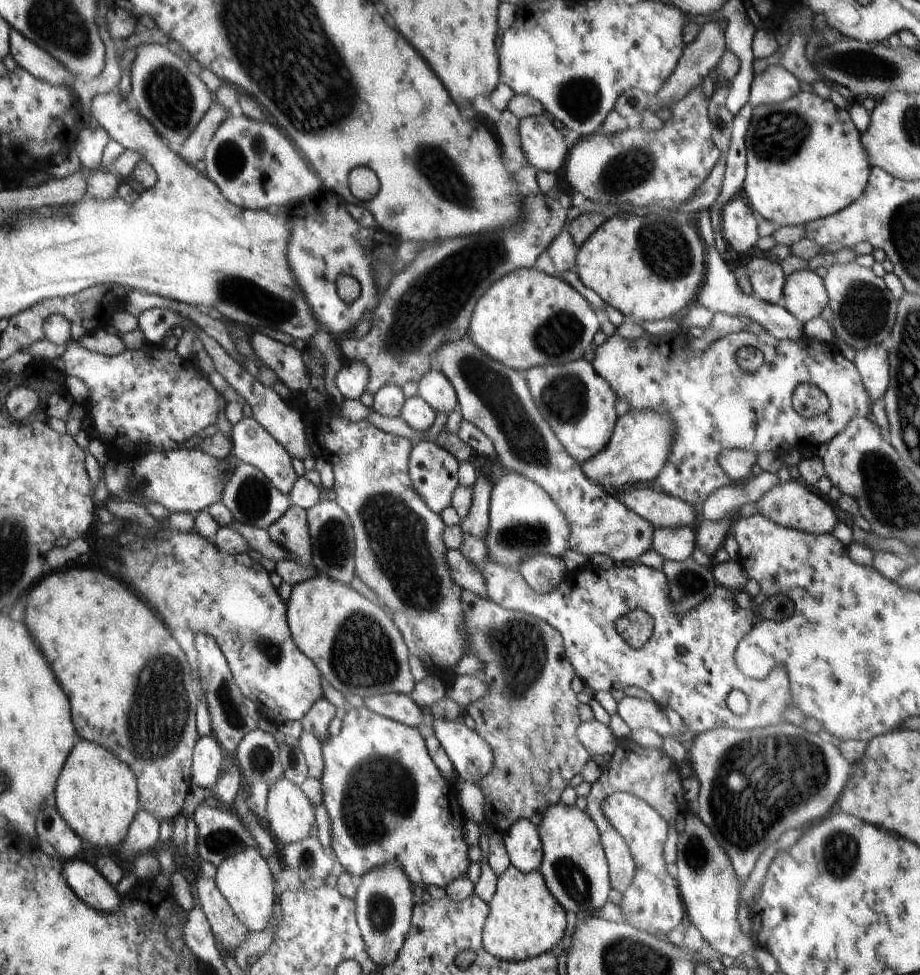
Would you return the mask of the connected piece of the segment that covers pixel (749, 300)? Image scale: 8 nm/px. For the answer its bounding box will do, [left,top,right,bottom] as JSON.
[695,247,804,340]

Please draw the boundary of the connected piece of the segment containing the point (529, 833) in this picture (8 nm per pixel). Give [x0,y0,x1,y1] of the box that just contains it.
[503,819,543,872]

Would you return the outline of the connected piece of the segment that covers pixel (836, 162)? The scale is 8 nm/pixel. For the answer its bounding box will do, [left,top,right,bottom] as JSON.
[743,91,871,227]

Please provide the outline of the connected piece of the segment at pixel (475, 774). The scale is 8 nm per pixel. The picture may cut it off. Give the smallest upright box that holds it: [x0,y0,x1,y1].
[431,716,494,783]

